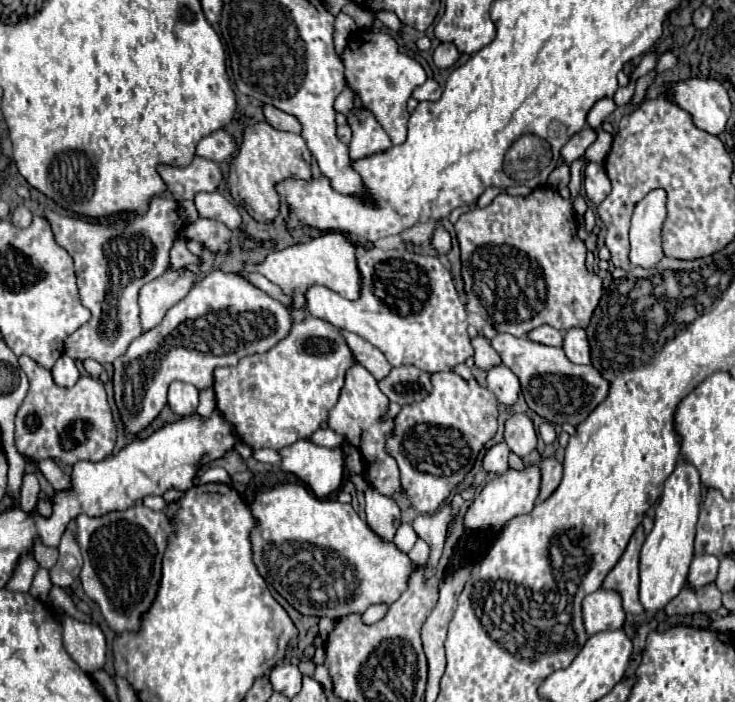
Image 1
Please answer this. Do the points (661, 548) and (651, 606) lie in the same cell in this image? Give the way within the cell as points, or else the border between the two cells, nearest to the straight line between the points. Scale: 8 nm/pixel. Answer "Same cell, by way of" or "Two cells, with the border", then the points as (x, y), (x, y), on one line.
Same cell, by way of (656, 602)

